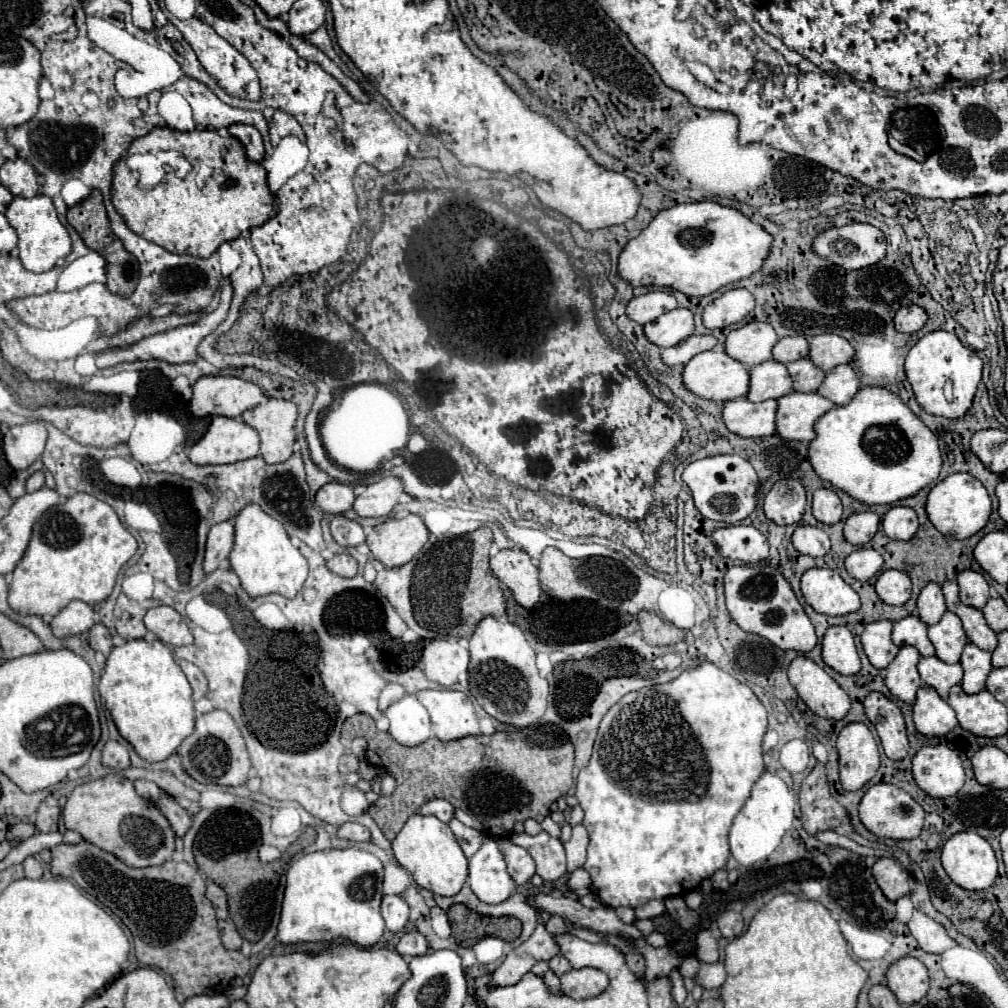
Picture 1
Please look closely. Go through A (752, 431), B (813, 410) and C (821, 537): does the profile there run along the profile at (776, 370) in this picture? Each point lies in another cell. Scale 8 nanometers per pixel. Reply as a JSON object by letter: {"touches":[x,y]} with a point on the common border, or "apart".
{"A":{"touches":[760,401]},"B":{"touches":[784,395]},"C":"apart"}

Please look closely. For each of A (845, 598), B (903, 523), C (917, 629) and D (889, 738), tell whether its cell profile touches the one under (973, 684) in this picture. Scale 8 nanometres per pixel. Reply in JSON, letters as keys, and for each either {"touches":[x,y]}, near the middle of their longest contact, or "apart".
{"A":"apart","B":"apart","C":"apart","D":"apart"}

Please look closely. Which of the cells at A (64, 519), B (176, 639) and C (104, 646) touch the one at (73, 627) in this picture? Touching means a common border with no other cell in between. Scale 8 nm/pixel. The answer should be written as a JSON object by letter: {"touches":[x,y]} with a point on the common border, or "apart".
{"A":{"touches":[68,603]},"B":"apart","C":{"touches":[90,627]}}

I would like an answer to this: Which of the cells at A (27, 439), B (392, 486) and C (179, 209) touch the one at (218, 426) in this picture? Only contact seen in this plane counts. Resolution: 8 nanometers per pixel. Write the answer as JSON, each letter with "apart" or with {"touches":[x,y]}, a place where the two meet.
{"A":"apart","B":"apart","C":"apart"}

